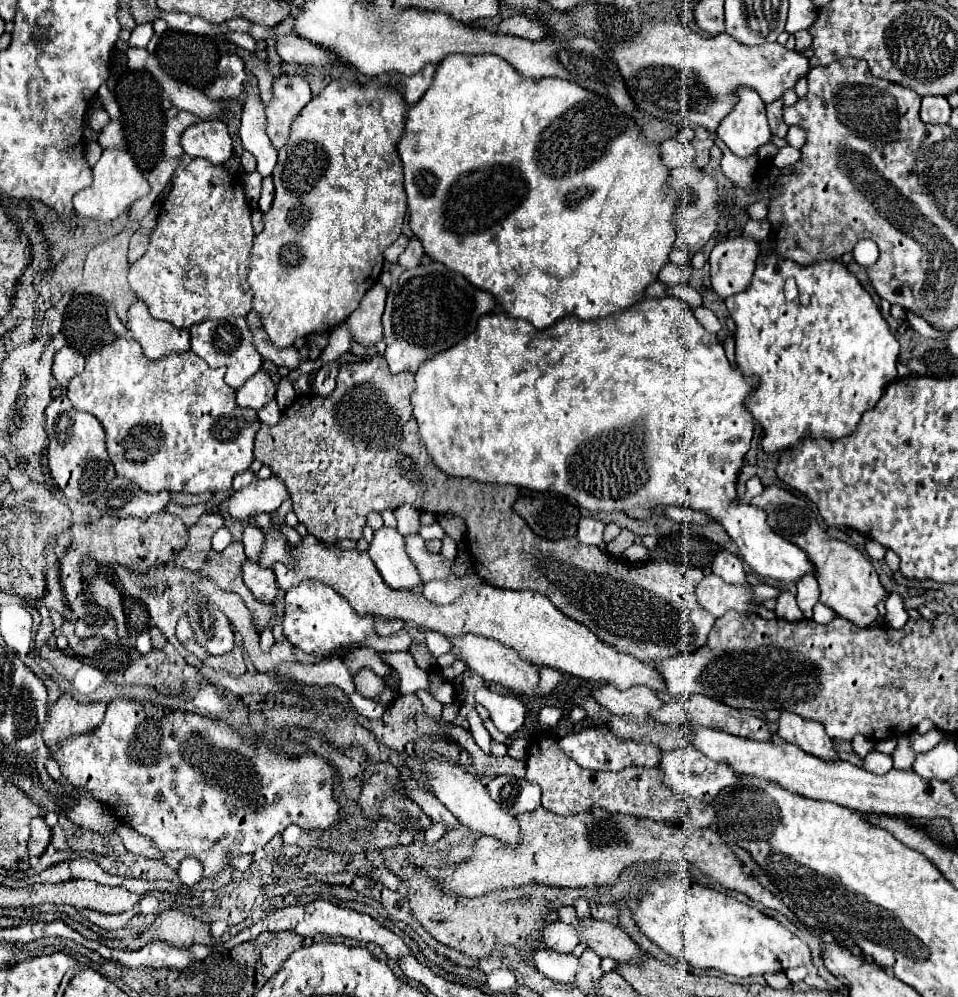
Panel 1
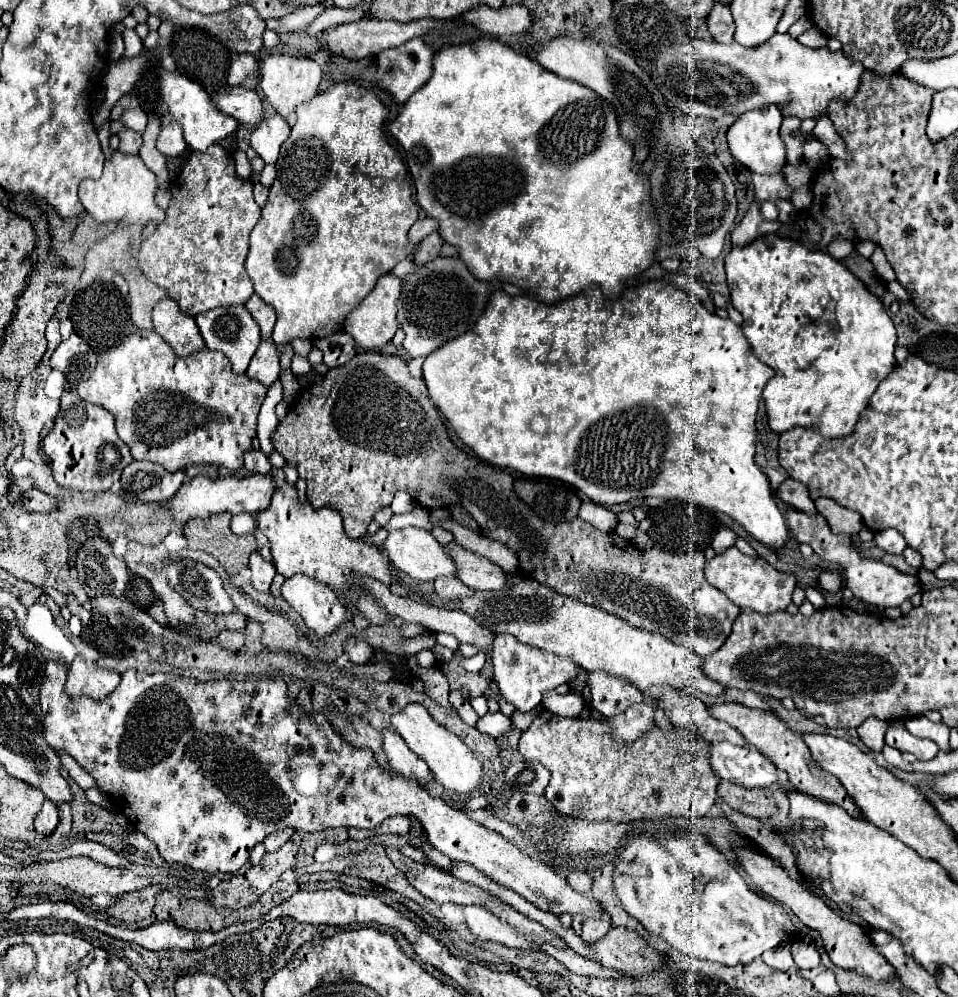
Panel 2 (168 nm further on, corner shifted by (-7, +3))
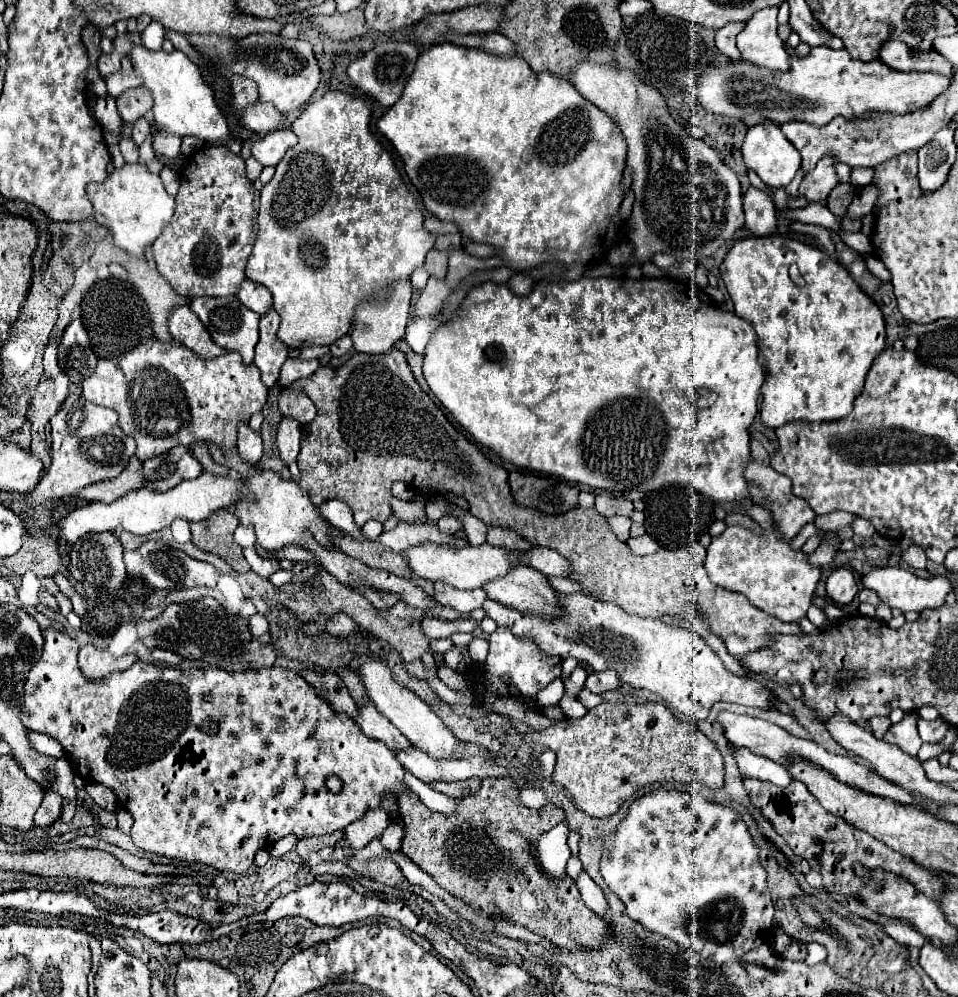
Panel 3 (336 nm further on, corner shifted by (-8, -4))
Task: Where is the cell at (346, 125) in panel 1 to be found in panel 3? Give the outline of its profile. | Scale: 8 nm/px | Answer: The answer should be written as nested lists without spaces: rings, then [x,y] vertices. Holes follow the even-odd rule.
[[[328,91],[292,123],[298,143],[286,151],[276,165],[276,175],[260,191],[258,235],[246,263],[246,277],[272,293],[274,309],[282,319],[278,337],[286,347],[332,345],[344,337],[350,331],[356,305],[382,295],[386,285],[408,279],[434,247],[436,235],[424,231],[424,217],[398,173],[399,164],[374,139],[370,119],[372,109],[366,101],[342,91]]]

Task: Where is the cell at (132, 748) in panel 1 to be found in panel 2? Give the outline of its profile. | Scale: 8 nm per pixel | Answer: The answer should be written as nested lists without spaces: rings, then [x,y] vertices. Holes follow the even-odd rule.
[[[47,660],[47,668],[45,668],[45,678],[41,682],[39,688],[39,706],[43,710],[43,736],[47,740],[47,744],[55,750],[65,750],[69,752],[97,782],[97,786],[109,794],[109,798],[113,800],[115,810],[123,812],[129,822],[135,826],[137,832],[145,834],[157,848],[159,854],[167,860],[167,862],[179,862],[185,866],[191,866],[195,870],[205,870],[205,872],[237,872],[243,864],[249,862],[249,854],[253,850],[253,846],[257,842],[263,842],[265,836],[273,834],[273,832],[281,832],[285,828],[293,828],[293,830],[303,830],[303,832],[319,832],[319,830],[327,830],[327,828],[339,828],[339,826],[355,826],[355,828],[375,828],[379,826],[385,818],[401,814],[401,816],[415,816],[423,828],[427,830],[427,836],[431,840],[431,844],[447,854],[453,860],[459,862],[467,862],[471,866],[475,866],[477,870],[481,870],[485,876],[489,876],[491,880],[495,880],[501,886],[507,886],[511,890],[515,890],[517,894],[521,894],[525,900],[529,900],[531,904],[535,904],[541,910],[553,912],[553,914],[561,914],[561,912],[571,912],[573,916],[579,916],[581,920],[589,914],[593,914],[595,904],[589,896],[575,892],[565,876],[559,876],[553,868],[531,860],[527,854],[523,854],[515,844],[511,844],[509,840],[505,840],[501,834],[473,822],[463,810],[457,810],[449,804],[445,804],[441,798],[433,798],[429,796],[429,792],[419,786],[413,780],[405,780],[399,772],[395,772],[393,768],[389,772],[385,772],[383,766],[377,764],[373,752],[369,748],[355,748],[353,744],[349,744],[337,730],[333,730],[333,726],[329,724],[327,716],[321,712],[305,712],[299,702],[295,698],[289,696],[287,692],[287,682],[279,676],[273,678],[261,678],[261,680],[207,680],[201,682],[197,678],[191,676],[181,676],[175,672],[155,672],[155,674],[147,674],[141,670],[127,670],[121,676],[119,686],[111,692],[111,696],[105,696],[105,700],[89,700],[89,696],[69,696],[65,692],[65,680],[67,680],[67,670],[69,664],[67,662],[57,662],[57,660]]]

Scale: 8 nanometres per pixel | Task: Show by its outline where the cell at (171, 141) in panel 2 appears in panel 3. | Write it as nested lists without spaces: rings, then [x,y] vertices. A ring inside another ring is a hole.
[[[158,131],[154,135],[154,151],[158,157],[168,157],[168,159],[178,157],[180,143],[182,143],[182,139],[174,133],[168,133],[168,131]]]

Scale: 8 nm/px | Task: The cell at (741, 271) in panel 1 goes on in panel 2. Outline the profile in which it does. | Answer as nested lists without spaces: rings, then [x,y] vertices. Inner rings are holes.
[[[753,202],[747,210],[747,214],[743,216],[743,220],[739,222],[739,226],[731,232],[731,242],[733,246],[741,246],[741,244],[747,244],[763,234],[771,234],[775,230],[779,230],[779,222],[771,222],[771,220],[765,220],[761,216],[761,204],[759,202]]]

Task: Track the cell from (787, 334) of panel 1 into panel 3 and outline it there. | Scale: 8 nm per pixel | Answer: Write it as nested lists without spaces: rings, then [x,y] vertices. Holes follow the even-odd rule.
[[[768,235],[768,237],[746,237],[746,239],[736,241],[734,247],[728,251],[726,259],[722,261],[720,273],[722,273],[722,279],[726,283],[730,297],[734,301],[734,313],[738,317],[742,317],[746,323],[750,323],[758,335],[758,355],[766,369],[766,381],[762,385],[762,413],[760,413],[762,423],[766,427],[778,429],[792,421],[808,421],[808,423],[820,421],[822,423],[822,421],[840,421],[846,415],[850,415],[856,397],[862,393],[866,373],[870,371],[874,359],[886,349],[886,323],[884,323],[884,315],[882,315],[880,307],[860,289],[860,285],[852,279],[848,269],[812,245],[800,243],[800,241],[784,237],[784,235]]]

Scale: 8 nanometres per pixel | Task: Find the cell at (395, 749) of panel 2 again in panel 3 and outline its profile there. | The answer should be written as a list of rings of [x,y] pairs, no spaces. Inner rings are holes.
[[[372,703],[358,707],[358,711],[360,711],[360,715],[358,715],[356,723],[370,739],[386,743],[386,747],[392,749],[394,753],[400,749],[404,749],[404,751],[410,749],[410,741],[384,715],[380,715]]]

